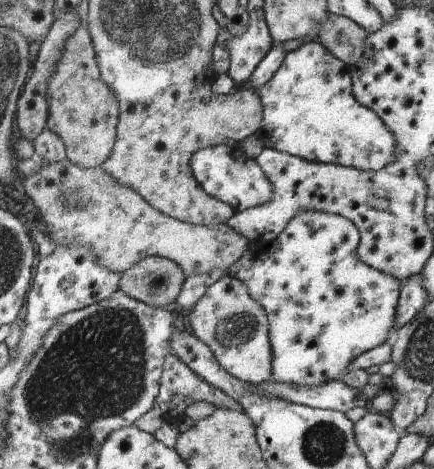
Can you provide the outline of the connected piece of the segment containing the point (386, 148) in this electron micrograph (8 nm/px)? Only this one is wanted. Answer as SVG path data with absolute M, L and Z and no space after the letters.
M312 40L287 53L276 75L258 91L263 105L260 134L266 146L309 162L378 171L397 160L392 130L355 96L350 69L322 42Z

